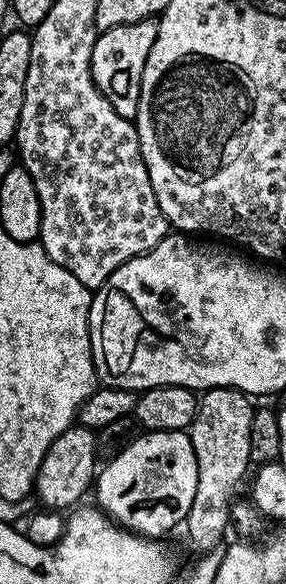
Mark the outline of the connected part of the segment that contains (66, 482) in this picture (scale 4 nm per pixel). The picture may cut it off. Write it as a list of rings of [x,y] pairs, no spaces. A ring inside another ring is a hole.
[[[70,425],[63,433],[59,433],[59,437],[55,437],[55,441],[51,441],[51,449],[47,449],[33,482],[35,499],[37,495],[42,508],[65,513],[68,507],[75,506],[88,491],[90,494],[95,483],[95,472],[99,467],[97,439],[98,436],[90,427]]]

